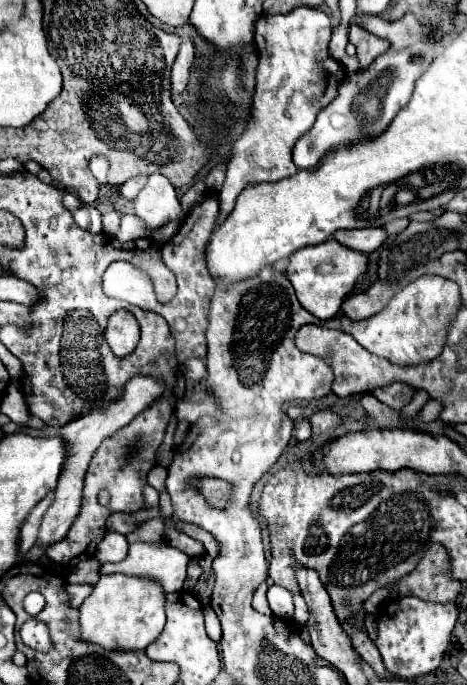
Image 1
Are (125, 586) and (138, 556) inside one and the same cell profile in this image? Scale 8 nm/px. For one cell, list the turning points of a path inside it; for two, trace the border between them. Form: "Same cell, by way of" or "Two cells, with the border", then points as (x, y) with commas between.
Two cells, with the border (101, 574), (120, 573), (131, 577), (148, 577), (158, 582), (165, 590), (165, 593), (167, 593)

